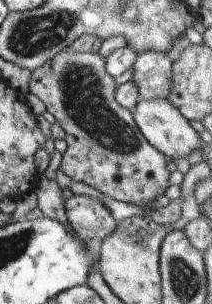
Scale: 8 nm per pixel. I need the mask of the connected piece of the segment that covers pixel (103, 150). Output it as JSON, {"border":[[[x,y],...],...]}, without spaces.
{"border":[[[66,48],[31,70],[29,92],[44,103],[45,110],[52,114],[65,132],[67,147],[61,154],[59,165],[63,174],[76,182],[88,184],[104,197],[123,203],[131,202],[145,209],[167,188],[166,181],[170,174],[166,170],[167,159],[142,136],[132,112],[115,101],[115,86],[113,78],[106,72],[105,58],[100,53],[79,53]]]}

